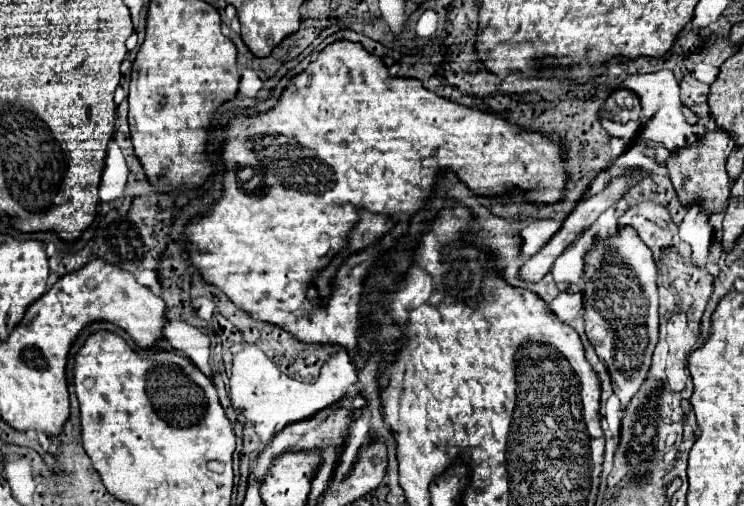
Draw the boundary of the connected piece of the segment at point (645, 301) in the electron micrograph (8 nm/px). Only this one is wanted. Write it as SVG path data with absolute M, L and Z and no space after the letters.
M624 226L612 238L596 238L592 248L584 256L584 328L586 336L596 348L598 358L606 364L606 370L612 378L612 390L620 398L622 406L628 404L628 398L634 396L636 388L644 382L644 376L650 368L650 356L658 342L658 268L652 256L652 250L640 240L638 232Z

